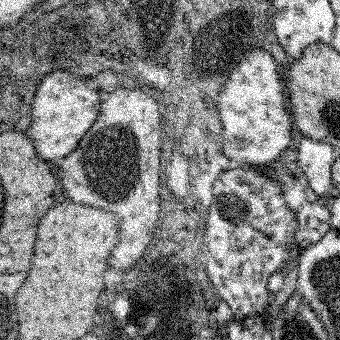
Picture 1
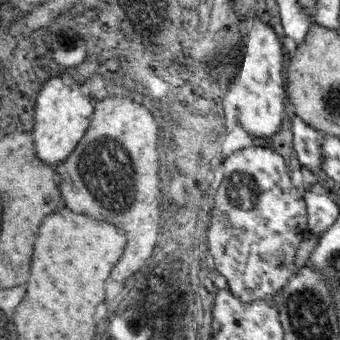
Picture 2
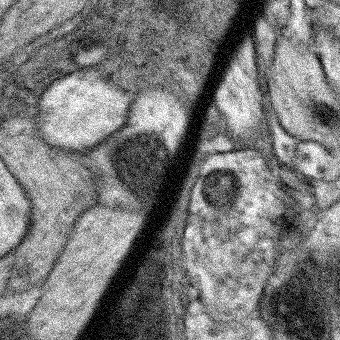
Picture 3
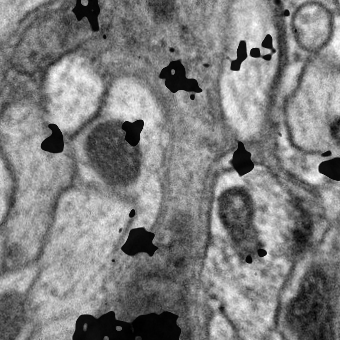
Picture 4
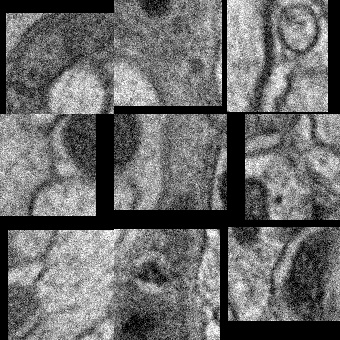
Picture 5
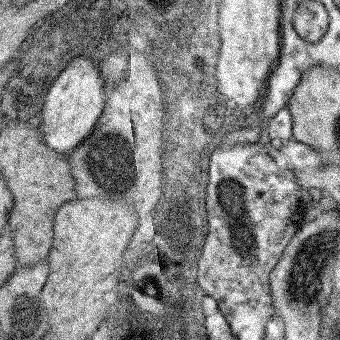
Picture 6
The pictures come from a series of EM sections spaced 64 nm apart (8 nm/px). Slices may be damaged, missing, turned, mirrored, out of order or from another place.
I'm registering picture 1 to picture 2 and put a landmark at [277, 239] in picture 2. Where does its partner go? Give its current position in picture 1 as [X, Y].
[271, 255]

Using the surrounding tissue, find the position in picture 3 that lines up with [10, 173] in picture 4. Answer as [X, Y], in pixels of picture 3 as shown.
[25, 191]

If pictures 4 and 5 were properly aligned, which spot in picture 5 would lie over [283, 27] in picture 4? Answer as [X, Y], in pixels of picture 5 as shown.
[268, 29]

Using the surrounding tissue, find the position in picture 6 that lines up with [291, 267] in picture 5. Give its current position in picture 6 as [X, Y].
[289, 267]

